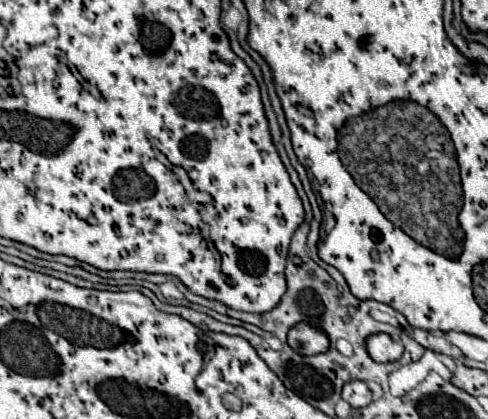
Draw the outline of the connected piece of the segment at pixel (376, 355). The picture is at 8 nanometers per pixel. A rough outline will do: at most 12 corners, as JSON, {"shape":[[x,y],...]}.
{"shape":[[387,333],[367,337],[377,363],[401,359],[403,345]]}

